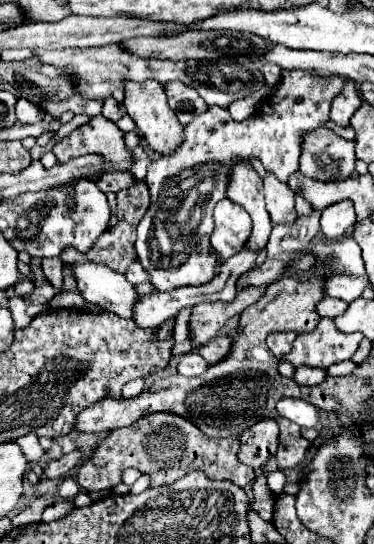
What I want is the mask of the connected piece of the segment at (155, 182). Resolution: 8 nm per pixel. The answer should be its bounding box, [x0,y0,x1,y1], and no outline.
[136,69,346,291]

